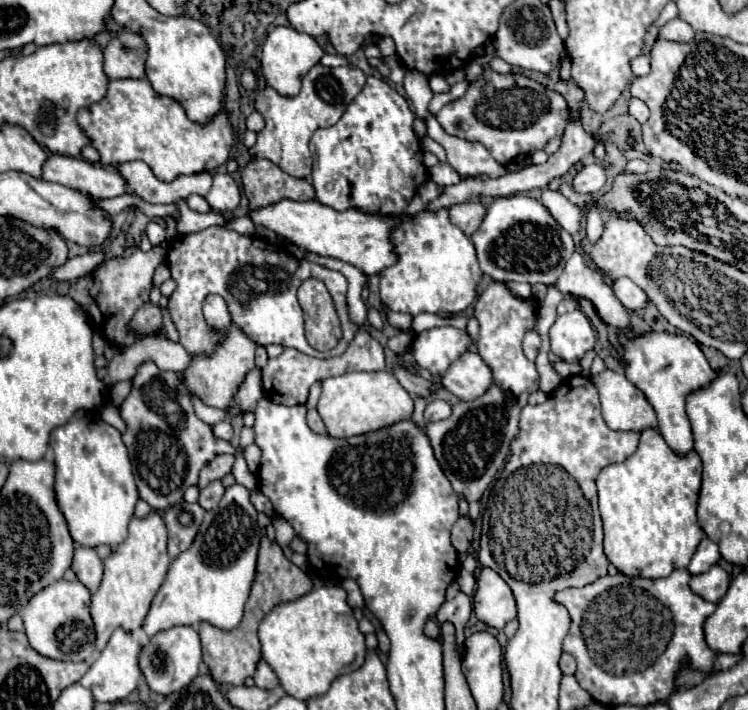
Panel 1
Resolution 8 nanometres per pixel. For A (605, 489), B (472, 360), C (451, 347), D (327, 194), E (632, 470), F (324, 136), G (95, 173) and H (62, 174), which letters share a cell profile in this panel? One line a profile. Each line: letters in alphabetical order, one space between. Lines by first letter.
A E
B
C
D F
G H

